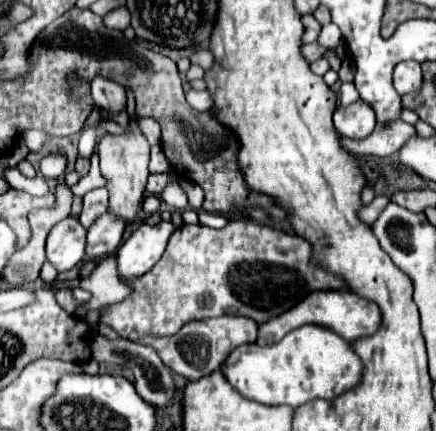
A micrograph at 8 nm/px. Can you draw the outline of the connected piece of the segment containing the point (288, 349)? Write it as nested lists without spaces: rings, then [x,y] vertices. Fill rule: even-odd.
[[[302,325],[274,345],[240,345],[228,355],[220,371],[246,399],[264,405],[290,405],[296,409],[308,401],[328,401],[354,389],[362,381],[364,363],[360,363],[352,343],[342,339],[332,329],[320,325]]]

